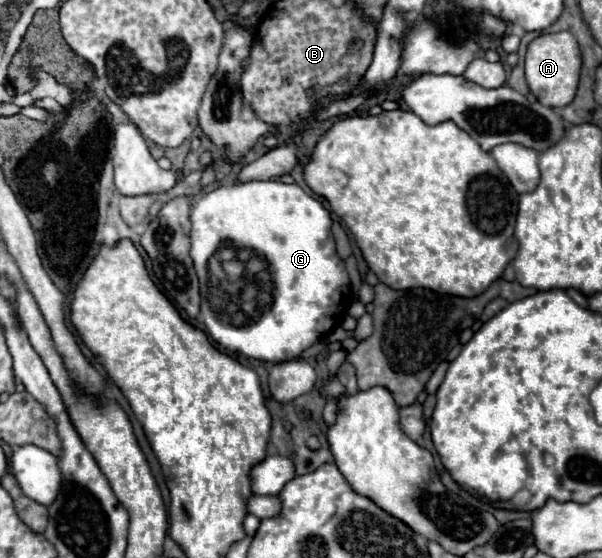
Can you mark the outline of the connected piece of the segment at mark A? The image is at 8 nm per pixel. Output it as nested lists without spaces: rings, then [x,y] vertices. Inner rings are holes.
[[[570,32],[540,34],[534,38],[526,52],[526,82],[530,92],[538,98],[542,106],[562,108],[570,104],[576,96],[580,76],[580,50],[578,42]]]

